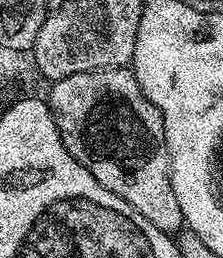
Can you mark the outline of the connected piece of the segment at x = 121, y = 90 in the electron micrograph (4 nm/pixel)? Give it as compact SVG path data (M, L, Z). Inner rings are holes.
M131 68L95 69L51 82L46 100L62 143L102 187L126 199L158 231L176 235L185 228L178 195L174 195L168 144L162 115L146 99Z

